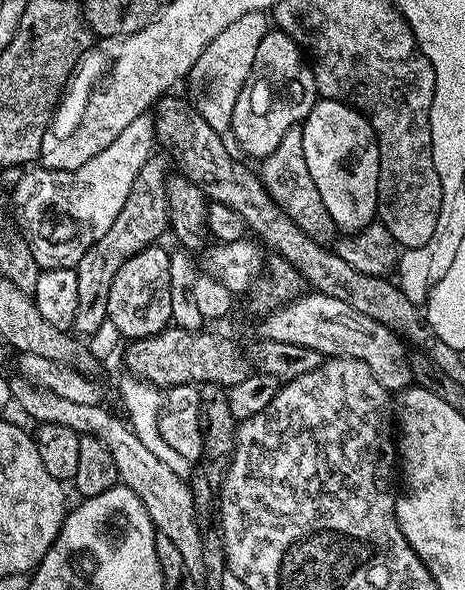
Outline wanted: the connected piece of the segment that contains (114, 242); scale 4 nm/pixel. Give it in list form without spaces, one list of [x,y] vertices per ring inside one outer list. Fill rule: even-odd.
[[[151,157],[139,169],[139,177],[135,177],[135,185],[131,185],[131,193],[127,193],[127,202],[115,222],[87,253],[78,261],[75,268],[79,281],[79,309],[75,309],[75,321],[72,330],[88,337],[95,333],[99,325],[109,318],[107,313],[107,297],[111,297],[111,285],[115,282],[115,273],[123,266],[123,261],[135,257],[143,249],[154,246],[161,234],[166,234],[169,226],[169,206],[165,196],[165,176],[167,168]]]

